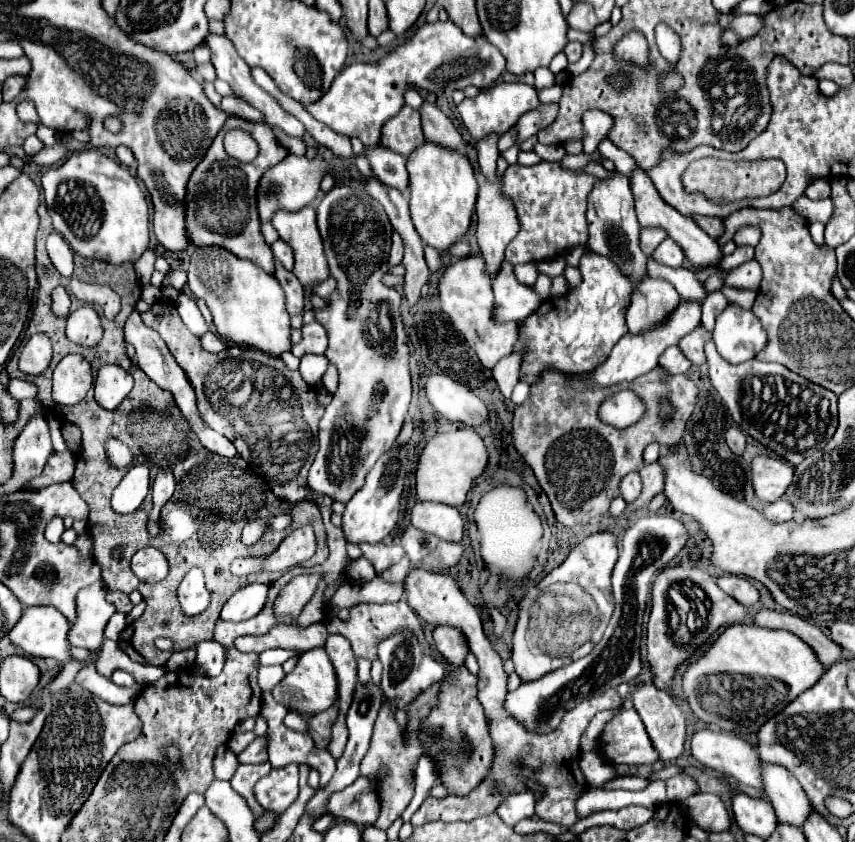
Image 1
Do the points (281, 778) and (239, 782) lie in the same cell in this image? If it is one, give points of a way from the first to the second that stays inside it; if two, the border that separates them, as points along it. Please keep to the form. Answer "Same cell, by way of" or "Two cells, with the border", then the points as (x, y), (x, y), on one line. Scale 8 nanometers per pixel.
Two cells, with the border (265, 811), (257, 803), (253, 788), (260, 779), (265, 777), (265, 774), (270, 773), (271, 768)

